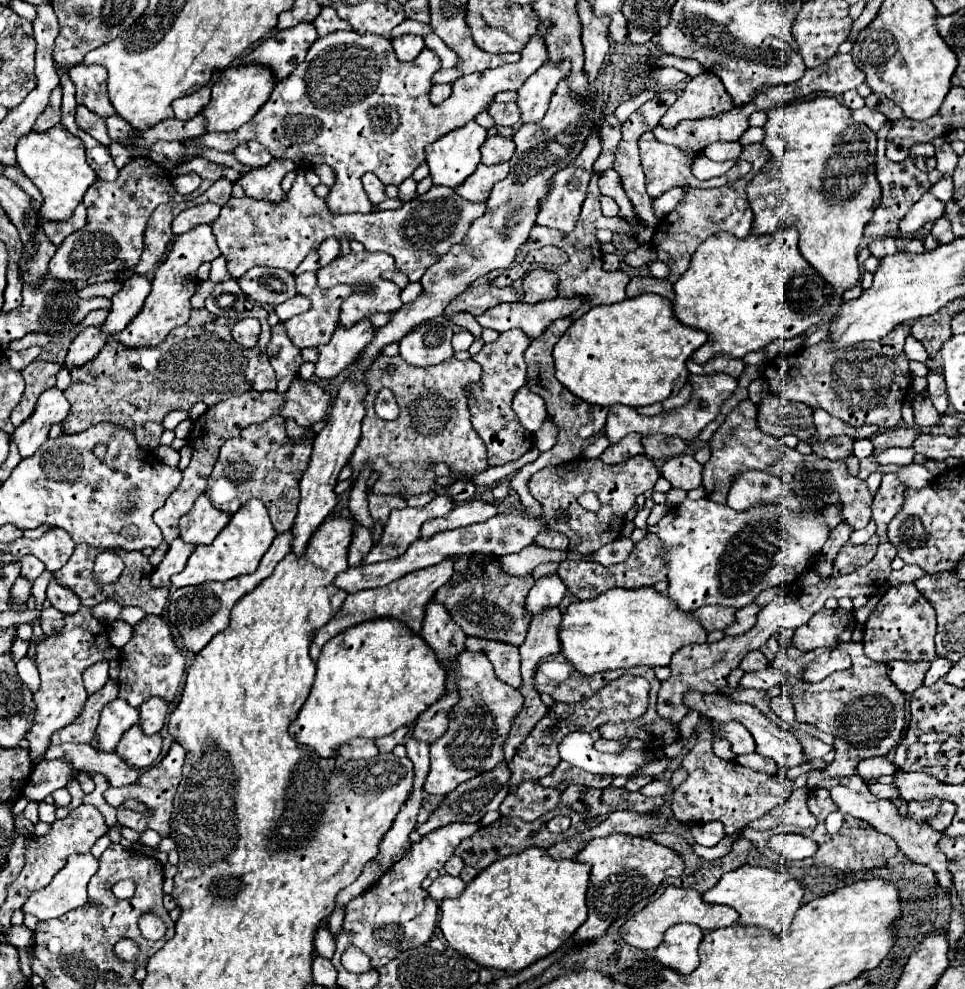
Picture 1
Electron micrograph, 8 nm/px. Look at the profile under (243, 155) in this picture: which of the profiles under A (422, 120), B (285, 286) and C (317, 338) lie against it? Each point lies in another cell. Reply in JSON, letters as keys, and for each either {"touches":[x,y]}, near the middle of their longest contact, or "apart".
{"A":{"touches":[257,142]},"B":"apart","C":"apart"}

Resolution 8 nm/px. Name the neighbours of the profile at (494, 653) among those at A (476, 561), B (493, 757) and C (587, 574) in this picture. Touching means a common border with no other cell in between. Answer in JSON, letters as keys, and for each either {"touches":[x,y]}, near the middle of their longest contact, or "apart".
{"A":{"touches":[493,639]},"B":{"touches":[492,667]},"C":"apart"}

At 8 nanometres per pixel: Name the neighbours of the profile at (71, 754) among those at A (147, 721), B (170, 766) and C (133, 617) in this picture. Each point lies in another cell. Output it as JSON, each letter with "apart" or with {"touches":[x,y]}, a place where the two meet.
{"A":"apart","B":{"touches":[125,785]},"C":"apart"}

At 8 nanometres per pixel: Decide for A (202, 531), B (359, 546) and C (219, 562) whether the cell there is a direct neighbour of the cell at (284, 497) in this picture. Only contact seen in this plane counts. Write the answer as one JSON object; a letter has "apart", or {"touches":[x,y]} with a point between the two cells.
{"A":{"touches":[216,506]},"B":"apart","C":{"touches":[265,508]}}

